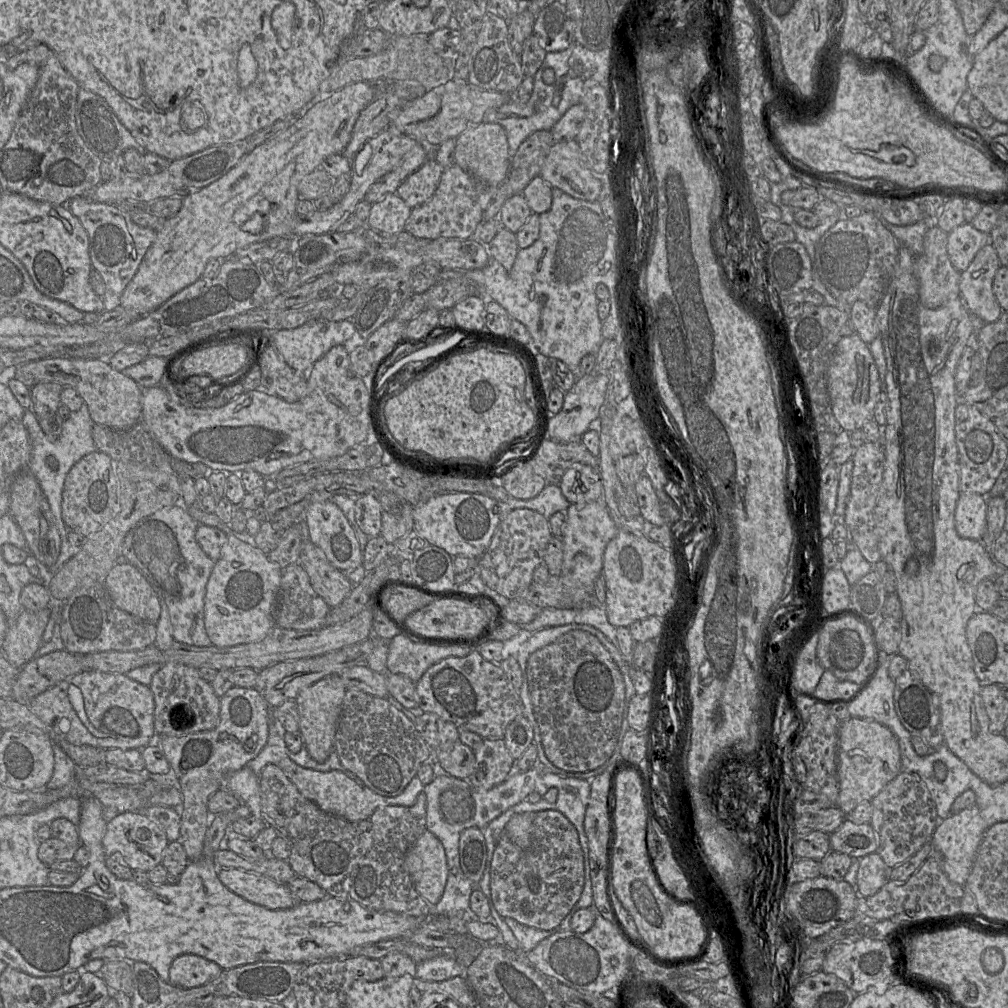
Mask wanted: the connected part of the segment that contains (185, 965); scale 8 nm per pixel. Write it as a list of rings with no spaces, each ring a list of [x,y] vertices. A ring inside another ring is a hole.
[[[183,954],[172,962],[169,980],[173,986],[191,989],[213,981],[222,970],[218,964],[201,956]]]

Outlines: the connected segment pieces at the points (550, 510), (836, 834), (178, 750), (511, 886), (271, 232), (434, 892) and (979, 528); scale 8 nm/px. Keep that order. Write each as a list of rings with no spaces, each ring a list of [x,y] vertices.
[[[547,484],[544,489],[534,498],[509,503],[498,503],[500,508],[500,521],[514,509],[526,508],[543,515],[547,520],[558,511],[566,511],[570,503],[562,494],[557,484]]]
[[[846,819],[830,834],[830,846],[832,851],[862,858],[877,851],[877,834],[870,823],[856,824]]]
[[[232,687],[220,697],[220,721],[211,730],[200,731],[186,736],[163,737],[161,748],[170,764],[170,777],[176,780],[176,787],[183,795],[181,805],[173,807],[181,815],[179,841],[190,861],[199,860],[203,855],[204,838],[211,825],[208,801],[212,794],[225,786],[225,779],[244,768],[265,747],[269,737],[269,711],[272,708],[254,688]]]
[[[539,811],[534,813],[531,825],[531,844],[527,848],[515,845],[505,833],[505,828],[501,833],[490,868],[492,902],[501,917],[512,918],[536,929],[550,930],[563,921],[580,899],[584,876],[584,855],[575,826],[560,811]]]
[[[367,82],[345,86],[311,105],[288,129],[255,147],[220,179],[185,196],[179,212],[166,219],[157,231],[156,240],[147,250],[136,274],[121,295],[120,306],[132,309],[143,317],[200,279],[211,259],[227,259],[254,243],[275,237],[293,236],[296,204],[299,200],[298,184],[305,176],[318,169],[327,157],[344,151],[351,139],[356,120],[374,98],[374,89]]]
[[[426,830],[409,849],[405,868],[417,892],[436,905],[444,893],[448,867],[444,847],[432,832]]]
[[[961,492],[955,509],[955,527],[962,538],[981,541],[987,528],[987,496]]]

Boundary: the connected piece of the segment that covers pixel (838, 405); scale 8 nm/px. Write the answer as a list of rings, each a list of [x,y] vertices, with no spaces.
[[[857,333],[836,344],[827,370],[827,388],[833,414],[843,430],[861,430],[865,423],[874,420],[881,383],[869,345]]]

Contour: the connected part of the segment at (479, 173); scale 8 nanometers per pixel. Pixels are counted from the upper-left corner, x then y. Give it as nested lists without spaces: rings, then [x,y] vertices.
[[[481,122],[470,127],[456,138],[455,164],[478,180],[491,185],[500,185],[509,174],[511,158],[507,134],[497,123]]]

